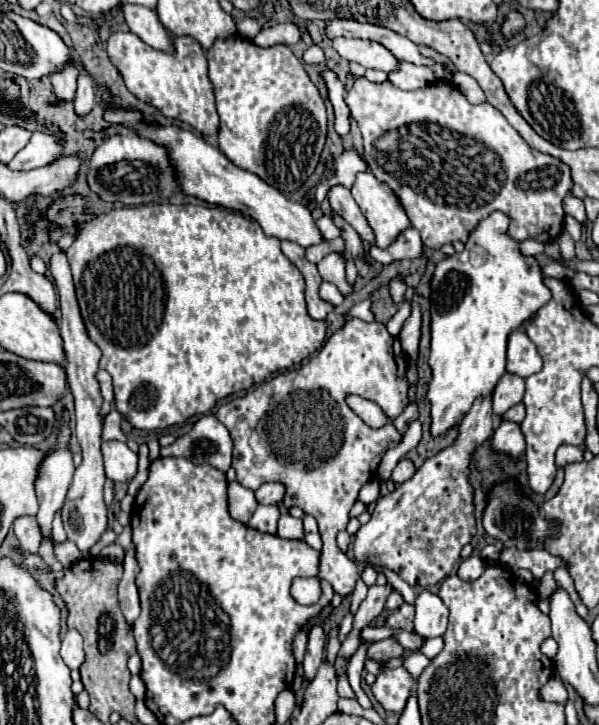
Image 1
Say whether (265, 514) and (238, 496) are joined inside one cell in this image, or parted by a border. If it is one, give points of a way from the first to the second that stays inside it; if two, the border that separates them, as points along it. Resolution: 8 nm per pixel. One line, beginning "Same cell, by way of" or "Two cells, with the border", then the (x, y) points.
Two cells, with the border (247, 524), (248, 521), (250, 521), (250, 519), (252, 518), (254, 511), (256, 511), (256, 509), (258, 508), (258, 504)

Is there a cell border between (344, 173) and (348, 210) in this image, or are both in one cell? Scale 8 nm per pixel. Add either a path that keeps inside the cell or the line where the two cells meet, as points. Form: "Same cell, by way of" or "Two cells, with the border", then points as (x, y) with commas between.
Two cells, with the border (327, 198), (328, 191), (336, 185), (343, 185), (350, 190)

